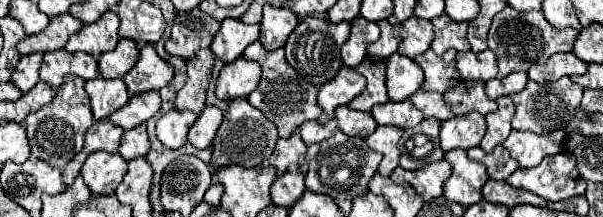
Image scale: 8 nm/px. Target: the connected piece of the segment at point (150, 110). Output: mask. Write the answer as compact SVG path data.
M147 91L143 95L133 95L127 105L117 109L109 115L109 121L113 125L119 125L123 129L133 129L147 119L151 119L161 109L161 97L157 91Z

